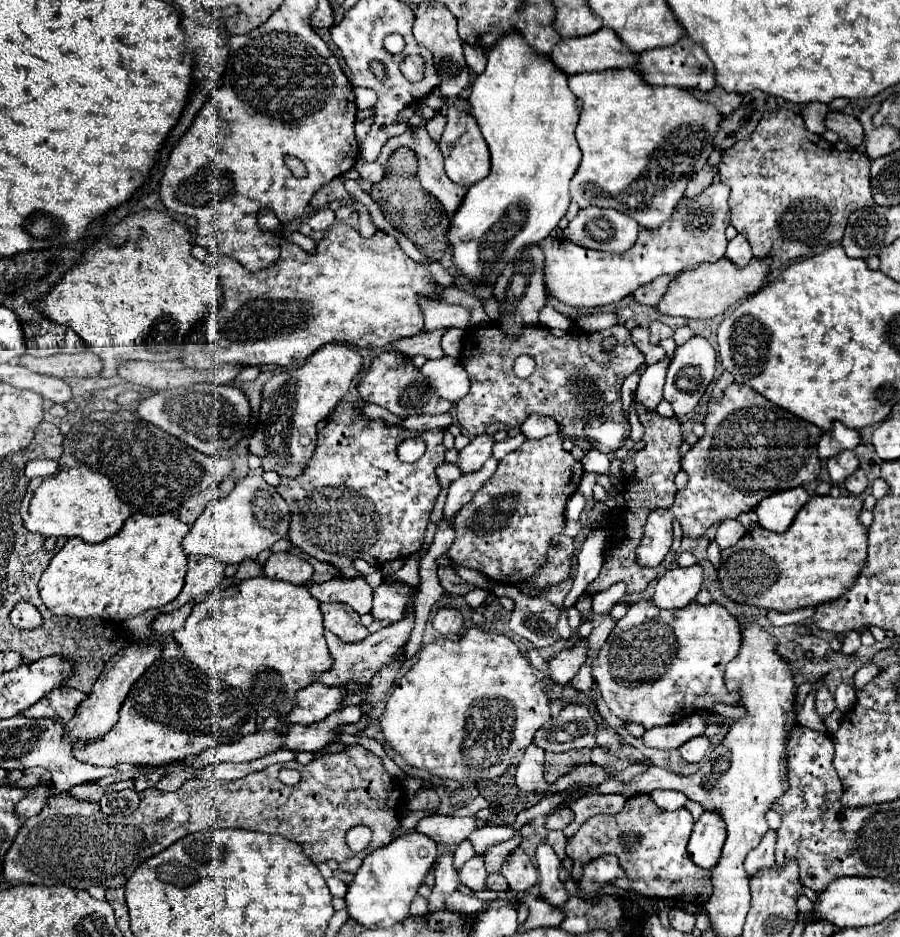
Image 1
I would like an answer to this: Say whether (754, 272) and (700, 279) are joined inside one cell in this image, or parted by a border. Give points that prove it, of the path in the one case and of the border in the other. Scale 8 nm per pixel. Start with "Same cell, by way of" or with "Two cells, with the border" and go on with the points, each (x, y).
Same cell, by way of (727, 277)

